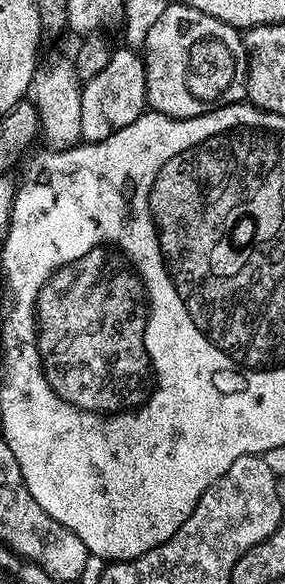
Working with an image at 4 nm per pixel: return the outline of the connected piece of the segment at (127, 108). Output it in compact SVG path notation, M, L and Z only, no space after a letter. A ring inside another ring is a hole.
M114 49L107 60L107 68L99 72L91 81L81 88L81 136L86 142L107 140L107 136L115 136L119 128L127 128L127 124L135 124L141 114L146 113L147 76L145 75L145 59L136 49Z

